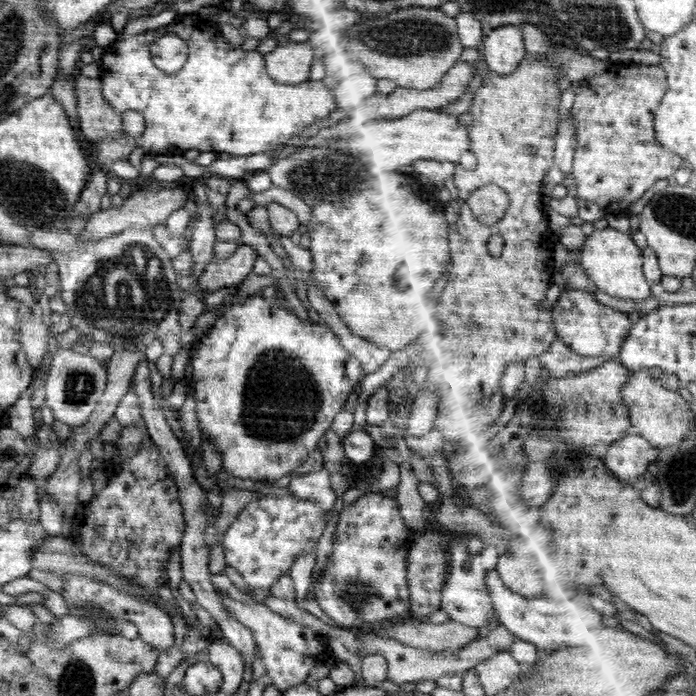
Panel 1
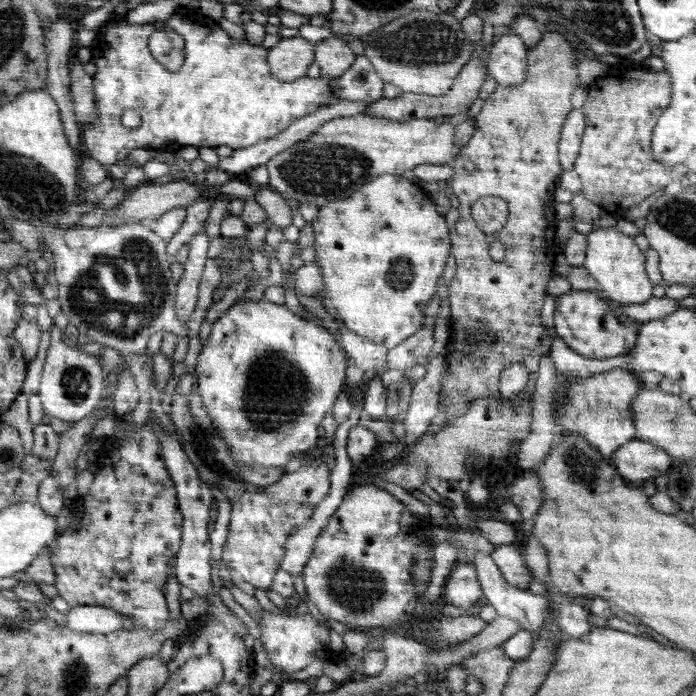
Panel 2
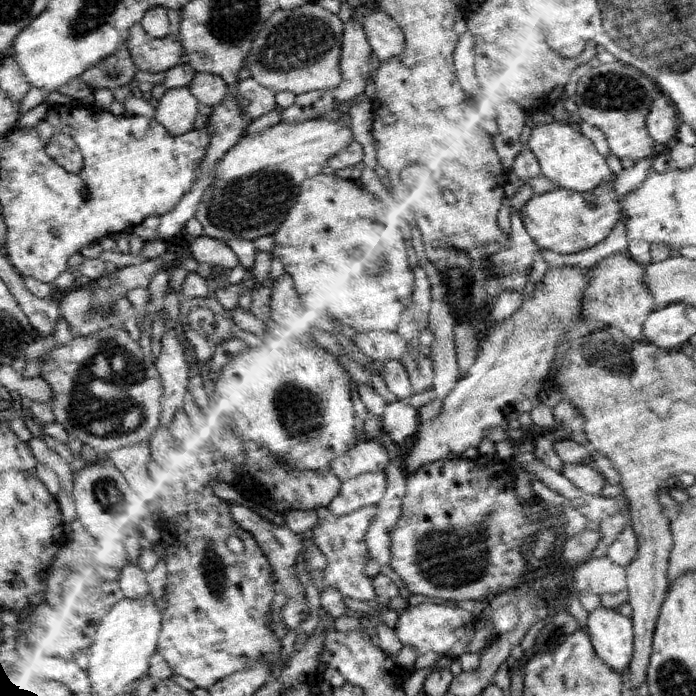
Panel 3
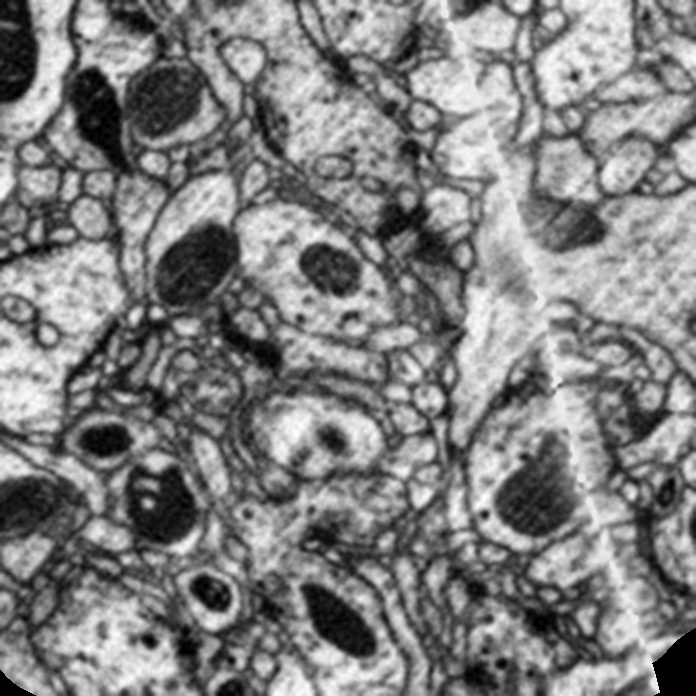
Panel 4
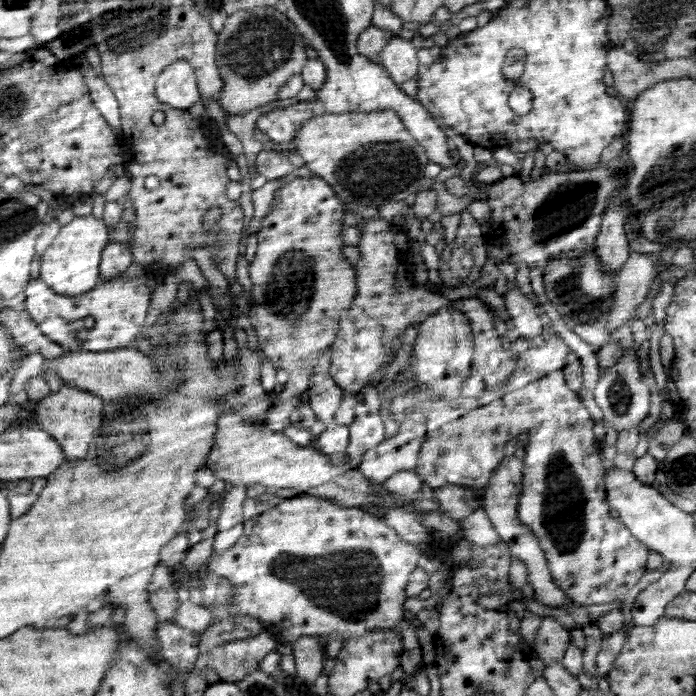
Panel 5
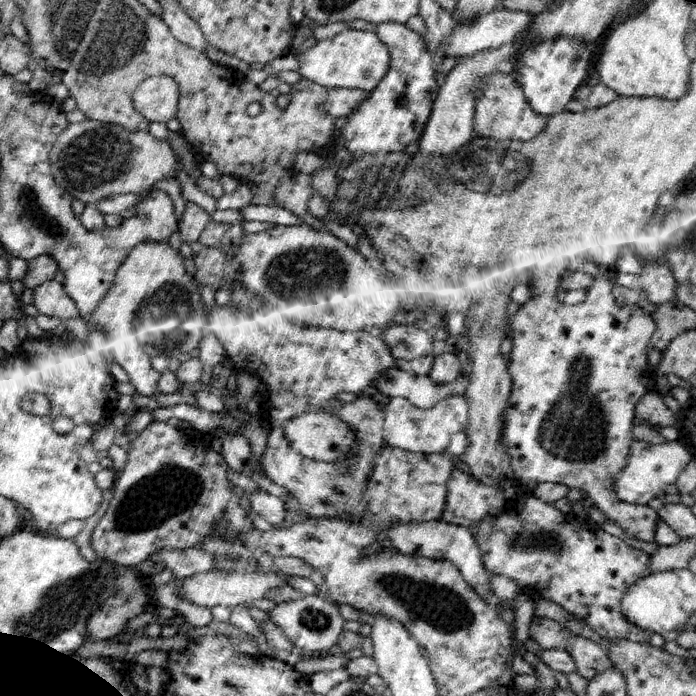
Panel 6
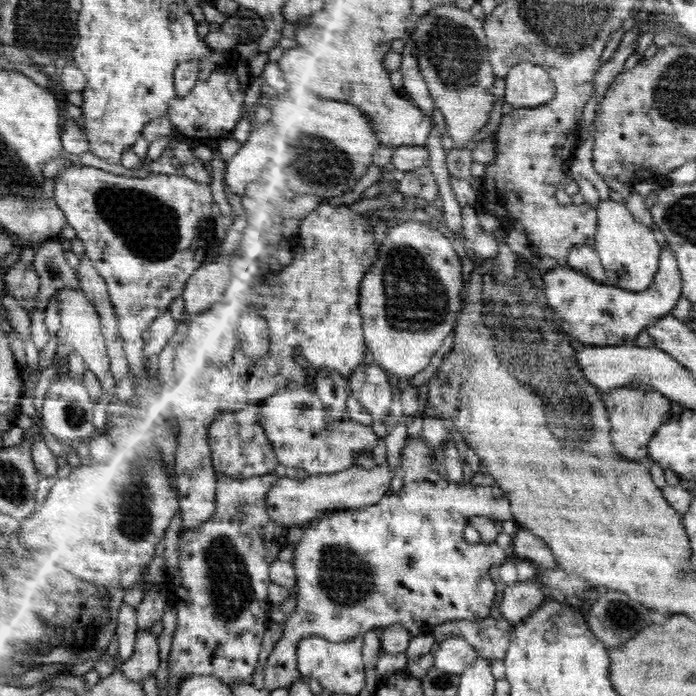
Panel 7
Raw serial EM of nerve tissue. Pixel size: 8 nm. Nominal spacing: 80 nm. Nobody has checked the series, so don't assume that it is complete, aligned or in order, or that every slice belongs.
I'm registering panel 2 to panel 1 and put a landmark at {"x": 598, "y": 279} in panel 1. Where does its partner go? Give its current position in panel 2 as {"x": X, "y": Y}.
{"x": 600, "y": 284}

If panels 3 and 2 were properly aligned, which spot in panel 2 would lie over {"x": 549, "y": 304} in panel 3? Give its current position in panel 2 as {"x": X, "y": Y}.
{"x": 544, "y": 391}

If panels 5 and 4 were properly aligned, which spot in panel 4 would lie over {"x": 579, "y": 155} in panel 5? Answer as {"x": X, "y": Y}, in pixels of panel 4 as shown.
{"x": 55, "y": 416}

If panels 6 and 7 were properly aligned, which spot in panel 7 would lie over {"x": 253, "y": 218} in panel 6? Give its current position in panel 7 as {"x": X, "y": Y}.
{"x": 445, "y": 215}

